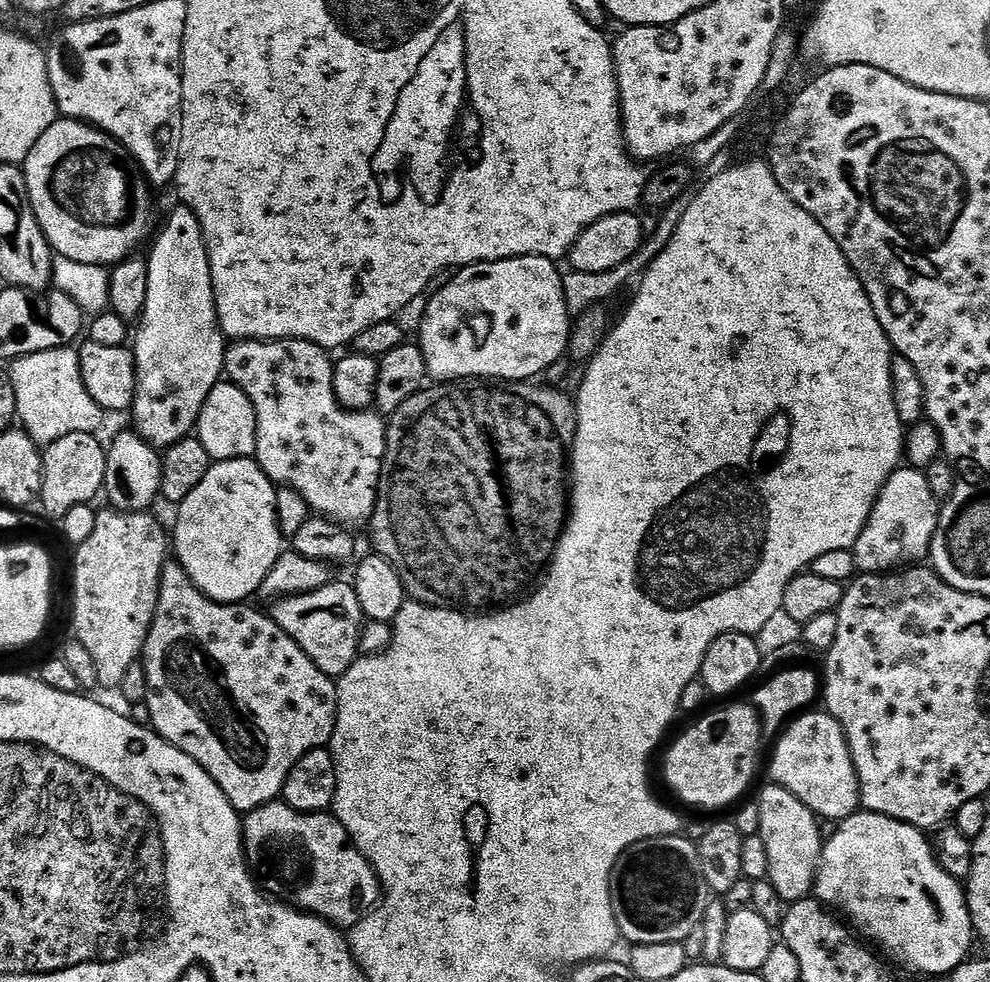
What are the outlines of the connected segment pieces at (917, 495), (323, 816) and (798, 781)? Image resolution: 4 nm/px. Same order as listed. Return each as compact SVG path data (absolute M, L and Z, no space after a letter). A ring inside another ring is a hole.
M911 466L897 468L895 474L886 482L886 486L876 499L874 510L862 530L862 534L856 539L854 555L857 569L864 574L888 574L893 570L903 569L905 566L916 566L920 560L929 555L932 550L932 539L936 533L936 527L940 524L941 505L936 496L930 490L930 482L927 475L921 469Z
M273 802L247 813L242 824L245 845L256 847L268 872L284 883L284 892L295 907L320 916L341 930L350 930L381 903L382 885L372 863L356 849L352 836L335 815L328 812L299 812L289 804Z
M808 710L797 715L779 733L780 741L772 752L772 776L771 783L780 784L795 798L798 798L821 821L833 820L839 822L849 820L853 814L861 811L860 803L860 779L856 773L856 767L852 761L852 755L848 749L848 739L844 736L842 726L838 721L829 716L827 711Z

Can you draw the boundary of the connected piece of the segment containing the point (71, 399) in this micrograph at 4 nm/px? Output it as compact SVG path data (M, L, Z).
M72 346L55 348L54 350L39 351L38 354L20 356L10 366L10 373L14 379L14 392L17 394L17 417L29 436L37 445L47 446L58 442L58 438L66 438L66 434L99 433L104 424L106 413L98 402L88 393L85 380L81 374L81 360L79 351Z

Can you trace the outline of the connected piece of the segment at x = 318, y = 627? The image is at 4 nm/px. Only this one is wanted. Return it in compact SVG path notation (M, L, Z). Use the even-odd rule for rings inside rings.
M333 582L301 596L286 596L275 601L276 624L302 646L304 653L322 671L333 678L348 673L361 655L360 642L364 639L366 617L351 583Z

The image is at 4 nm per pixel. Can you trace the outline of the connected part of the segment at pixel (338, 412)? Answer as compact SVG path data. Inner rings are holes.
M237 340L224 353L224 366L226 376L231 383L236 384L239 388L249 396L252 404L256 407L256 421L260 424L258 432L258 442L256 443L255 461L262 466L262 470L277 485L293 488L308 503L309 509L313 513L319 514L321 517L327 518L333 522L339 522L344 526L352 526L348 524L360 524L371 521L374 513L378 508L378 501L382 496L382 480L380 484L380 475L385 475L386 460L384 464L384 455L389 455L390 440L388 444L388 428L384 425L385 417L376 410L365 410L363 412L353 412L344 407L339 400L336 399L335 367L334 360L328 356L329 353L312 344L309 340Z

